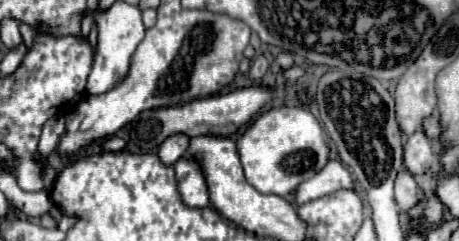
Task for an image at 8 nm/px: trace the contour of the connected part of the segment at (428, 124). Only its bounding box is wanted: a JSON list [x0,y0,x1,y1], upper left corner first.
[424,114,442,142]

